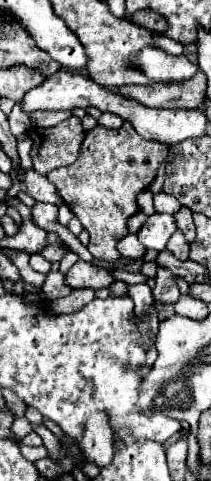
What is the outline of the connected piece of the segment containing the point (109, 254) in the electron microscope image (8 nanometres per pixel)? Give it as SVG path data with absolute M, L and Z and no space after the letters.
M125 121L121 129L91 129L85 135L79 159L71 167L55 169L47 175L71 211L79 217L81 225L87 229L91 237L87 249L95 259L109 263L121 259L117 243L129 233L127 219L139 211L135 197L155 179L157 167L167 159L167 153L167 145L139 137Z

